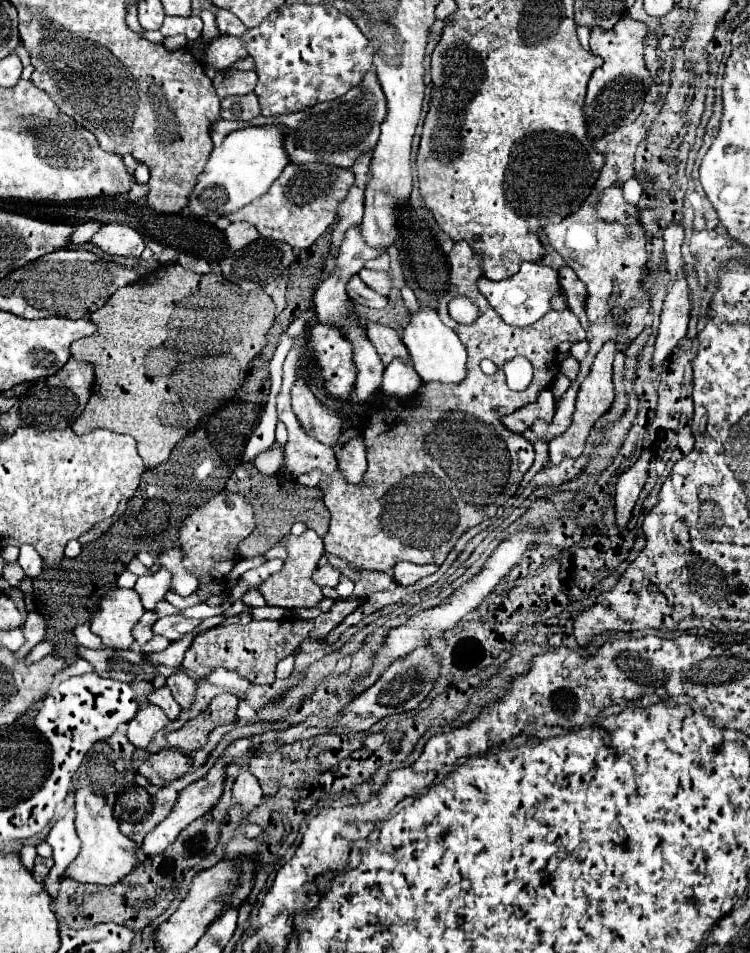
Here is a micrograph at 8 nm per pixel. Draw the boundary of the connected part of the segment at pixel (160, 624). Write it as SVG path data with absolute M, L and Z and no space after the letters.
M182 614L178 616L162 616L156 624L154 624L154 634L160 634L168 640L178 640L184 634L192 632L196 626L200 624L200 620L194 618L186 618Z

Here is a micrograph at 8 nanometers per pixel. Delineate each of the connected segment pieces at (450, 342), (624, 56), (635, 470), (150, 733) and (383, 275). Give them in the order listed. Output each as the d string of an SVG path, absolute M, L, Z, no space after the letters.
M420 308L420 312L412 314L408 324L404 326L402 336L414 370L422 378L422 382L440 382L440 384L458 384L466 376L466 348L434 310Z
M628 14L622 16L612 30L602 30L602 28L590 30L590 50L596 56L602 56L604 60L604 64L596 68L590 78L588 94L584 102L590 138L600 138L608 132L614 132L616 128L634 122L636 116L640 114L644 96L652 84L652 74L644 64L646 34L648 28L642 22L630 18Z
M644 448L640 458L634 462L632 468L628 468L616 484L616 528L620 528L620 534L628 532L628 520L632 516L632 508L646 484L648 478L648 464L652 460L652 450Z
M148 704L144 710L138 710L138 714L128 722L128 738L136 748L146 748L158 730L166 728L172 720L154 704Z
M362 268L358 272L358 276L362 278L362 282L366 286L370 286L372 290L376 290L380 294L390 294L390 290L392 290L392 278L390 278L388 272L376 272L376 270Z

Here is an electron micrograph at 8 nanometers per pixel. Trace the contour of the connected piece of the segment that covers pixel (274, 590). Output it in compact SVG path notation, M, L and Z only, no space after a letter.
M306 530L302 536L284 536L278 540L282 546L286 546L290 558L284 562L282 570L272 574L266 582L262 582L260 592L264 594L266 602L270 606L282 606L282 608L308 608L320 604L324 598L320 592L320 586L312 582L312 572L316 570L316 562L324 554L322 538L314 530Z

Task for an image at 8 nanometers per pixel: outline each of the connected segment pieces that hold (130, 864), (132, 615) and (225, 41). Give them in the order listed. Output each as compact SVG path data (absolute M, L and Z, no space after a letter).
M88 788L76 792L76 832L82 840L82 850L66 870L66 874L76 882L114 886L138 866L138 858L134 854L136 844L120 832L112 806L104 796L92 794Z
M114 588L104 596L104 608L98 608L92 616L92 632L98 634L106 648L130 648L134 642L132 628L144 614L140 596L134 590Z
M218 36L208 44L206 66L212 66L214 70L226 70L236 60L240 60L244 56L248 56L248 52L242 46L240 38L236 38L236 36Z

